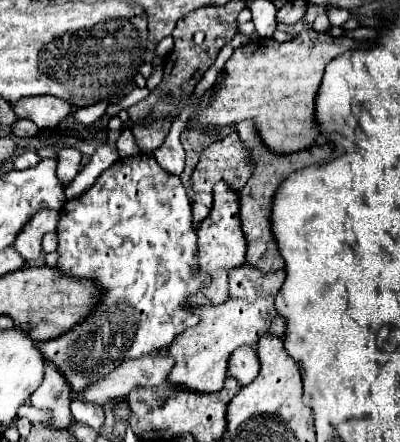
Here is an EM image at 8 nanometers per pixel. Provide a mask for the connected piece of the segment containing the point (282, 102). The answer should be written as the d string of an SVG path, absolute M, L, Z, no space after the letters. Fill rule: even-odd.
M313 29L297 33L291 41L279 43L271 37L255 37L245 47L235 49L225 63L225 79L215 91L209 109L197 107L189 119L189 127L217 129L235 125L243 119L257 123L263 143L277 153L291 153L311 147L321 135L315 119L315 97L327 63L349 49L363 49L367 43L349 37L327 37Z

